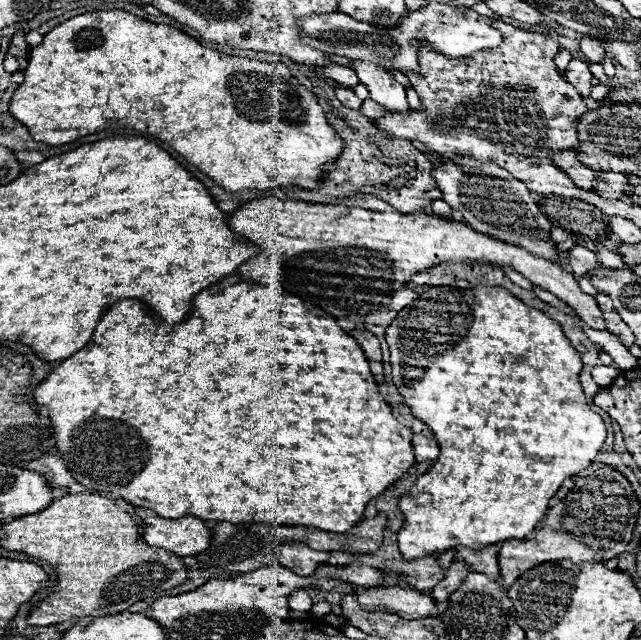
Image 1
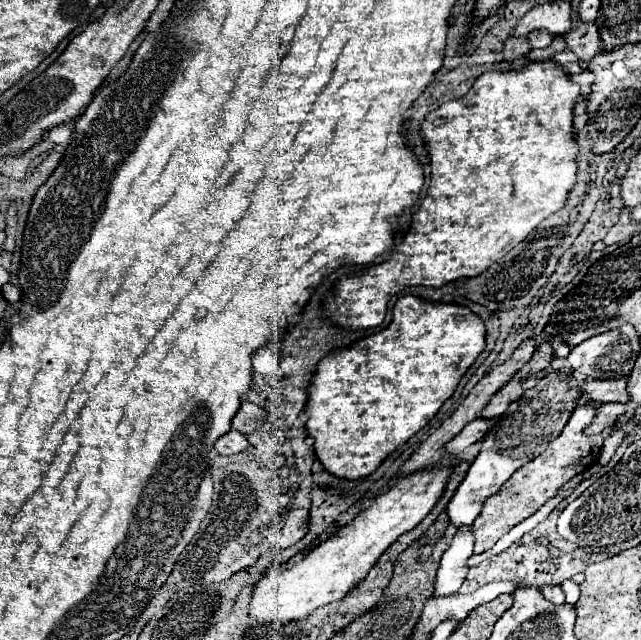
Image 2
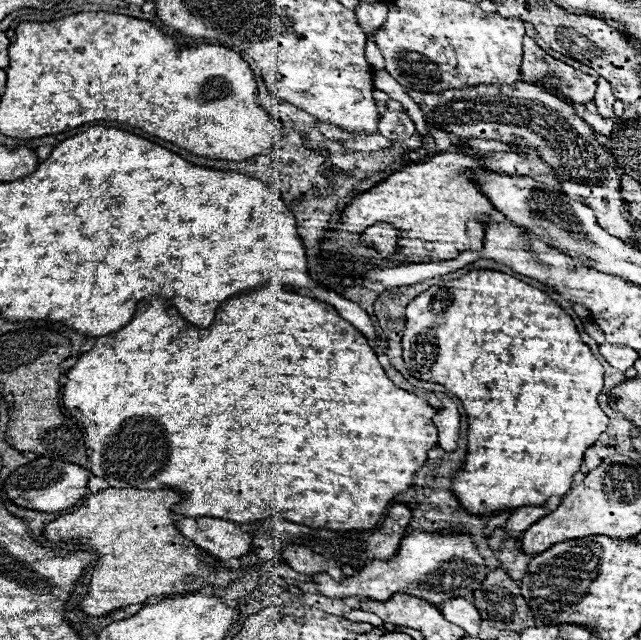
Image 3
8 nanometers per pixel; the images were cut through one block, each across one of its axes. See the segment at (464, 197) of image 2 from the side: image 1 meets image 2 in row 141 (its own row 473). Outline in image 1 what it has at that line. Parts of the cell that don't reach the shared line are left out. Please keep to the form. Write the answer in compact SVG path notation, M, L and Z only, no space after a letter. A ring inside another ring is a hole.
M432 286L424 294L420 294L410 306L402 308L394 322L386 330L386 342L390 346L390 364L392 364L392 380L398 392L404 396L404 402L410 406L412 414L418 416L422 422L430 426L438 444L440 444L440 458L432 464L432 468L422 474L408 496L400 498L400 510L404 512L406 524L398 532L398 546L406 560L418 560L426 554L444 552L454 546L488 546L508 538L524 540L530 536L542 516L548 510L550 498L558 492L562 482L580 470L588 468L594 462L594 456L600 452L606 440L606 426L604 420L592 412L584 398L584 390L580 386L580 370L582 360L580 354L572 348L566 340L560 324L546 316L544 312L526 306L520 298L510 294L506 288L500 286L470 286L470 288L454 288L454 286Z

